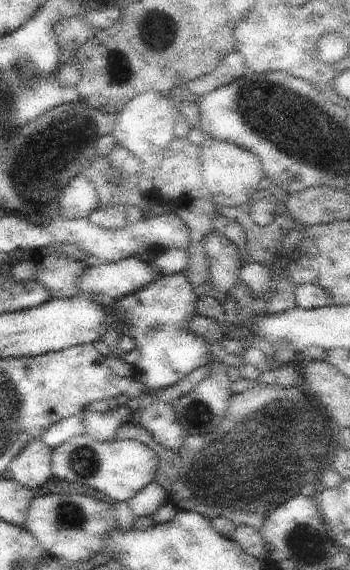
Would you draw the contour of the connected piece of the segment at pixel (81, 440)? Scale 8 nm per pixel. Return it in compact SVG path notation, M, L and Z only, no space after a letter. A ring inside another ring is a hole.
M77 436L54 449L52 473L71 483L97 489L116 501L129 501L155 481L160 466L157 454L144 443L124 437L108 442L91 436Z

